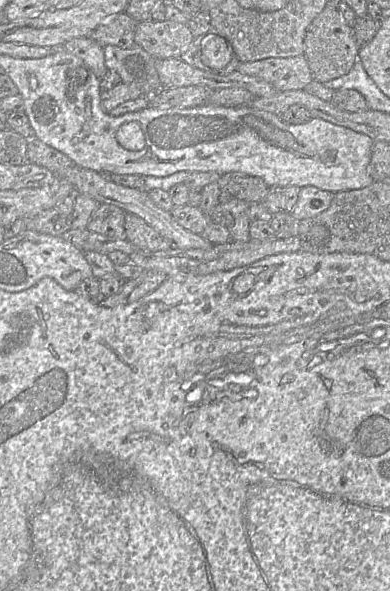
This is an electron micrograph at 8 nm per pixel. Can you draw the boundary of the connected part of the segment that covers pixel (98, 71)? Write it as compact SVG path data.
M90 36L74 38L66 42L62 48L83 61L85 68L82 73L85 76L87 70L90 70L100 79L107 72L103 47Z

